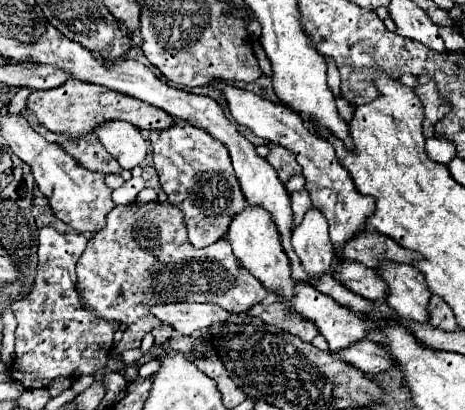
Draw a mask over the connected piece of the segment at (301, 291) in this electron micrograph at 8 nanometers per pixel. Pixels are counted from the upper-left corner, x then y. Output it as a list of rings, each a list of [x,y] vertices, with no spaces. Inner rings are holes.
[[[297,284],[295,286],[295,298],[291,298],[291,302],[285,302],[287,306],[291,306],[293,312],[299,312],[299,316],[307,316],[307,320],[315,322],[319,332],[325,336],[325,340],[329,342],[329,350],[331,352],[339,352],[339,350],[345,350],[349,346],[353,346],[357,340],[363,340],[367,338],[369,330],[367,330],[367,324],[363,318],[359,318],[357,314],[349,312],[347,308],[335,304],[329,296],[317,292],[313,286],[309,284]]]

